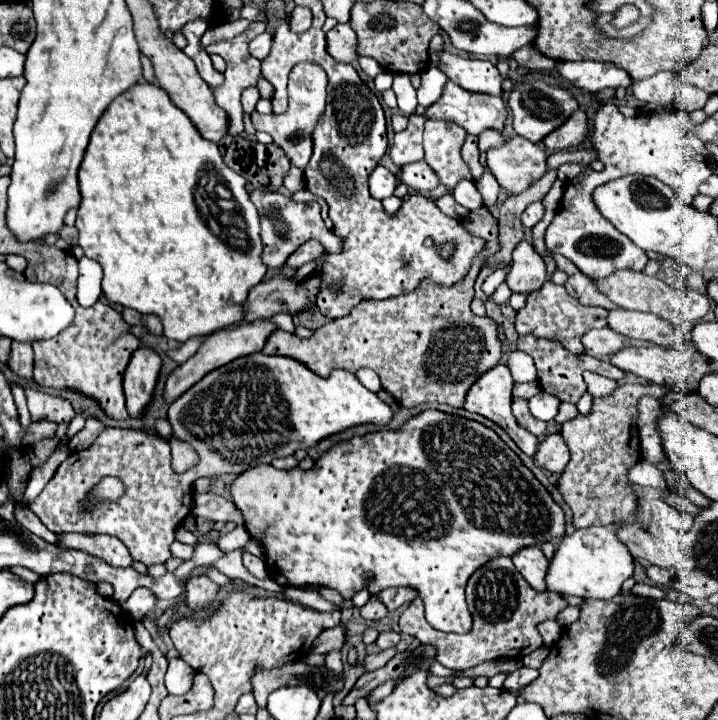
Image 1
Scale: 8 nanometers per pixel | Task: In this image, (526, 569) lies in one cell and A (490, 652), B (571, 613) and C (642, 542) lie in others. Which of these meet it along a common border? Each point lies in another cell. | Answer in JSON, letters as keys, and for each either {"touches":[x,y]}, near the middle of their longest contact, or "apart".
{"A":{"touches":[525,578]},"B":"apart","C":"apart"}

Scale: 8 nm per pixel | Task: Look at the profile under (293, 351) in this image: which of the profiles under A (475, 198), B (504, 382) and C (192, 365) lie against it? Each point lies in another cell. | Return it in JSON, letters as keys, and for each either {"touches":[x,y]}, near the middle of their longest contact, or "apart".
{"A":{"touches":[478,210]},"B":{"touches":[475,380]},"C":{"touches":[267,339]}}

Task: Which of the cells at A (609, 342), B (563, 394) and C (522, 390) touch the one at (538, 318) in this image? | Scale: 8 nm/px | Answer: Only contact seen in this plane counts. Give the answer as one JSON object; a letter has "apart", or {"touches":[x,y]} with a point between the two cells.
{"A":{"touches":[586,332]},"B":{"touches":[555,340]},"C":"apart"}

